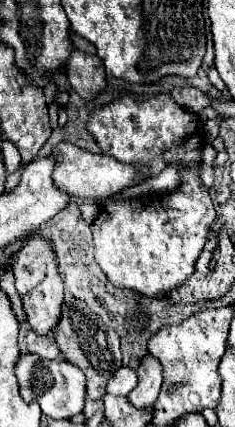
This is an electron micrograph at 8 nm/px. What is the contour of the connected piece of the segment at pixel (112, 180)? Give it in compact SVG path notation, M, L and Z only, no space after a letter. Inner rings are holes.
M61 142L53 152L57 166L53 172L55 184L63 188L71 198L83 198L83 200L103 200L111 198L131 186L137 186L145 180L145 176L135 168L133 164L119 164L119 160L105 156L105 154L91 154L87 150L81 150L69 142Z

